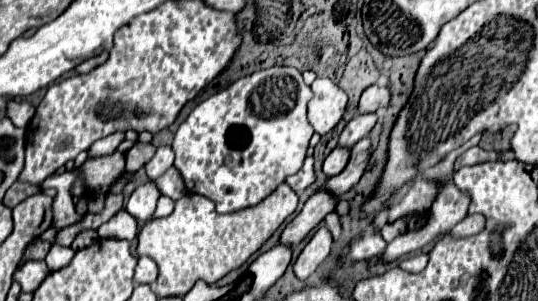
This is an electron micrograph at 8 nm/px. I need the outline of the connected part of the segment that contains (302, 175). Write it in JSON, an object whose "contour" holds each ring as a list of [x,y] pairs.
{"contour":[[[307,156],[305,158],[305,164],[303,164],[303,168],[297,172],[297,174],[293,174],[293,176],[289,176],[287,178],[287,184],[297,192],[297,194],[301,194],[305,188],[309,188],[311,184],[315,182],[315,170],[313,170],[313,156]]]}

